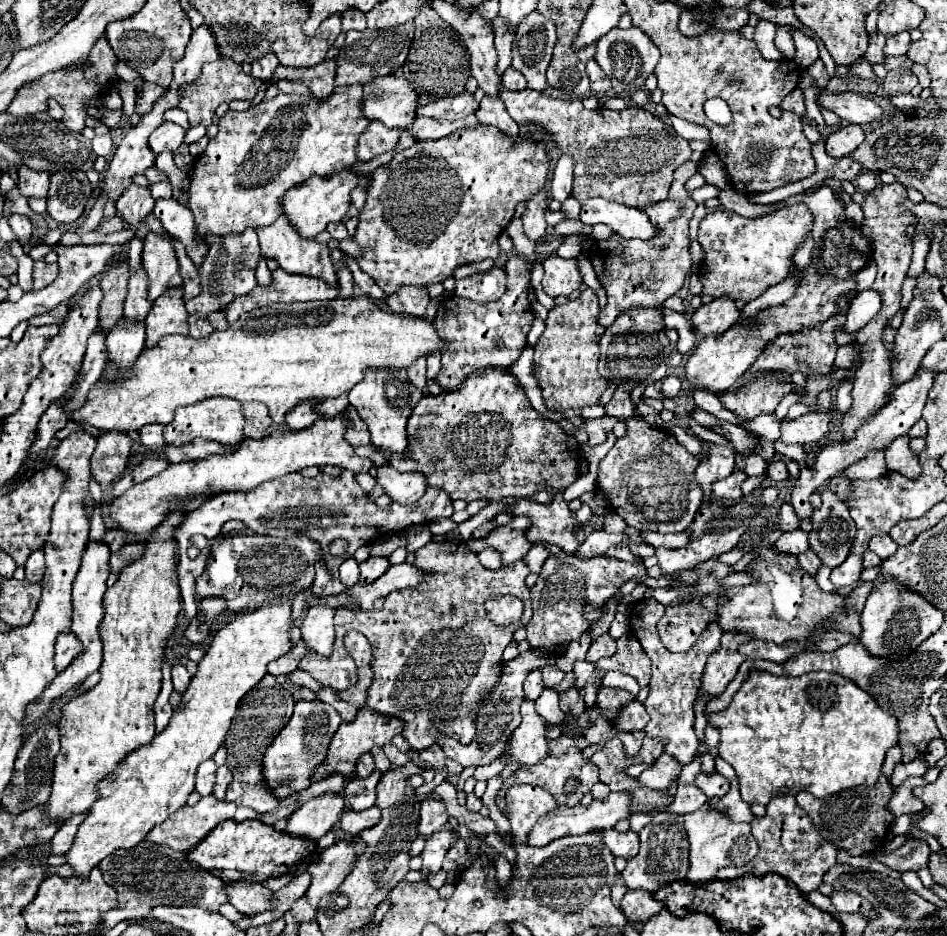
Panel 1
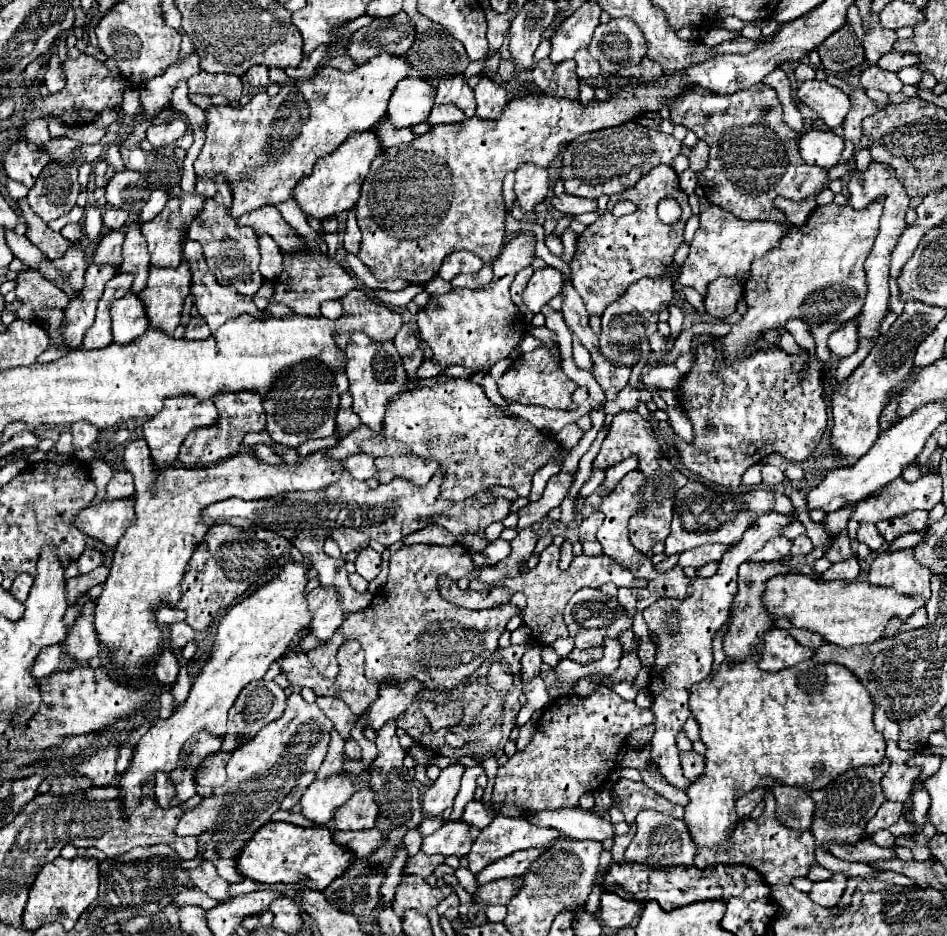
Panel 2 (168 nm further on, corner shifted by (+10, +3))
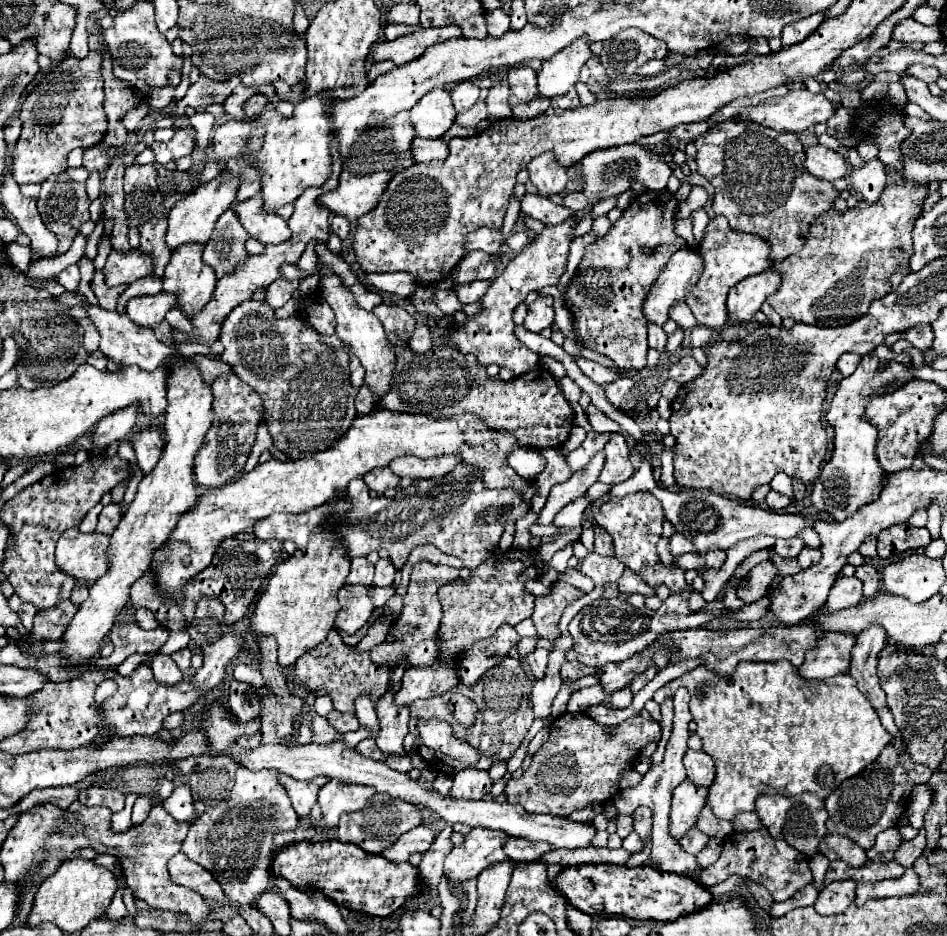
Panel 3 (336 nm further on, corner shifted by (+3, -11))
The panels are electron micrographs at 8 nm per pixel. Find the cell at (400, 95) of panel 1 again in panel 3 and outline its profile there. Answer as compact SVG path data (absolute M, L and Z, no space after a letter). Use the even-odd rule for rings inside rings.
M432 89L412 107L410 117L418 137L438 139L452 127L456 111L446 89Z

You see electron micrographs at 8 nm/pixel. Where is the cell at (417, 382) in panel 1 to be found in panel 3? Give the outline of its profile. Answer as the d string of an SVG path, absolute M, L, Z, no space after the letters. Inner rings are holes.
M418 325L416 331L414 331L414 335L412 335L410 341L408 341L408 347L410 347L414 353L424 353L424 351L428 351L428 349L432 347L432 333L430 333L430 329L424 327L424 325Z

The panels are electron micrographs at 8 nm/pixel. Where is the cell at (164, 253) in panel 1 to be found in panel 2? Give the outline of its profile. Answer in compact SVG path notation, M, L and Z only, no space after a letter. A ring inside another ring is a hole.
M183 191L177 197L169 197L163 211L155 219L143 223L141 231L149 243L151 267L177 267L181 263L181 229L189 231L189 225L201 213L203 205L205 205L205 197L201 197L201 193L197 193L197 191L185 193Z

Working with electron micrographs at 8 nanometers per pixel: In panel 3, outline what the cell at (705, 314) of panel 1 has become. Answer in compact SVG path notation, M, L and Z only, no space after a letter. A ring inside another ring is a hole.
M772 269L740 281L736 287L732 287L726 301L728 321L746 323L754 319L754 313L760 311L766 297L772 295L772 291L776 291L778 285L780 285L780 277Z

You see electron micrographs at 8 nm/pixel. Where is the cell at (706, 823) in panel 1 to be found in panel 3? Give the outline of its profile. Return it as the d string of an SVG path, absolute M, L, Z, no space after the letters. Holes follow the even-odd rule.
M786 659L782 661L772 662L753 662L744 661L736 667L736 671L732 675L716 675L706 687L704 691L700 691L700 695L692 693L692 699L690 699L690 713L692 713L692 719L696 721L698 729L698 737L702 739L704 743L704 751L714 759L716 763L716 779L714 783L710 785L708 789L708 799L706 799L706 805L712 809L712 813L718 817L718 819L724 819L724 821L734 821L738 813L744 813L744 811L754 811L754 801L756 797L760 795L786 795L786 797L792 797L792 795L800 795L804 791L810 791L814 795L818 795L820 799L826 799L832 791L836 791L836 787L840 787L842 781L846 781L848 777L854 777L858 775L862 769L866 769L868 765L872 765L878 755L884 751L886 745L892 743L892 735L884 729L884 725L880 723L880 717L878 713L872 709L870 701L858 691L856 687L856 681L850 677L850 673L840 673L840 675L834 675L830 679L820 679L820 681L808 681L808 679L800 679L800 675L796 675L796 667L792 663L788 663Z

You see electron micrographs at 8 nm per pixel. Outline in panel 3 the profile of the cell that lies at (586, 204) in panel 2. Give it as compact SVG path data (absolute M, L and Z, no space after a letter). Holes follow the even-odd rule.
M524 195L522 213L542 221L544 225L558 225L570 217L578 217L578 213L574 213L572 209L564 205L556 205L550 199L544 199L540 195Z

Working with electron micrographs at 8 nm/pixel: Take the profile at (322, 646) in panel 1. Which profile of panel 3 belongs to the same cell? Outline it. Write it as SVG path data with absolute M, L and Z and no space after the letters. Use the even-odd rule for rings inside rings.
M344 585L338 591L340 611L336 613L334 627L348 635L356 633L372 615L374 605L366 593L366 585Z

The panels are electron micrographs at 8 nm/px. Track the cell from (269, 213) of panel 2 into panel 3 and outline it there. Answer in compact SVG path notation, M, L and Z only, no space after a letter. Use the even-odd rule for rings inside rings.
M254 195L252 199L238 203L236 213L240 217L242 227L248 231L248 235L264 245L282 243L290 239L288 225L280 215L260 211L260 195Z

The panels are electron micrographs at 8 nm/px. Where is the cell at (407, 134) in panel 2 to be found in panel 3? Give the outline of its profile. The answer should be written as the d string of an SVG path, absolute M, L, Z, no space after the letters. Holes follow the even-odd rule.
M416 137L410 147L410 155L416 161L434 161L434 159L446 159L448 155L448 143L440 139L420 139Z

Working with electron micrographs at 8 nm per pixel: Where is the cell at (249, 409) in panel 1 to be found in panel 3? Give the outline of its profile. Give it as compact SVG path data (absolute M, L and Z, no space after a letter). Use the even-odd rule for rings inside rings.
M230 375L228 379L224 377L216 379L216 383L212 385L212 393L214 393L214 405L212 405L214 423L208 429L204 443L196 453L194 475L196 481L204 487L222 487L224 483L242 475L244 463L256 439L258 425L262 421L264 407L260 395L256 395L256 391L252 391L252 387L242 383L236 375Z

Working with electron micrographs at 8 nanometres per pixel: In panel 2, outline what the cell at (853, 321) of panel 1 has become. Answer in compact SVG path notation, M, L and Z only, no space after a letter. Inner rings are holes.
M847 323L843 329L829 335L829 351L837 357L849 357L857 351L857 323Z

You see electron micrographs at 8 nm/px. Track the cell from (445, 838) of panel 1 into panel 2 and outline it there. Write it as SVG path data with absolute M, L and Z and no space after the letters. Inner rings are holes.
M465 821L447 823L423 839L421 851L425 851L427 855L435 855L435 853L443 857L455 855L461 859L469 855L471 845L473 845L473 837L469 835L469 829L471 825Z

